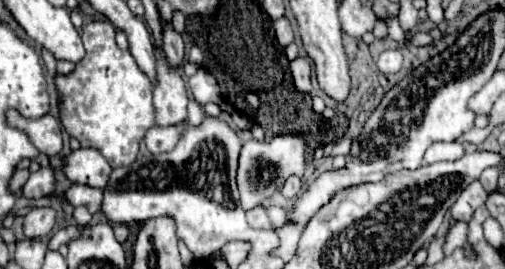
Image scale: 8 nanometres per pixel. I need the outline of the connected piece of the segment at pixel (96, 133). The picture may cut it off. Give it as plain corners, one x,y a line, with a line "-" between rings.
94,20
82,28
82,42
86,48
86,56
76,64
70,74
56,72
54,86
58,92
58,110
60,120
66,132
80,142
82,148
96,148
110,162
112,168
130,166
136,160
138,146
144,138
146,128
154,124
154,102
152,102
152,80
140,70
134,56
126,50
120,50
114,40
114,26
108,20

